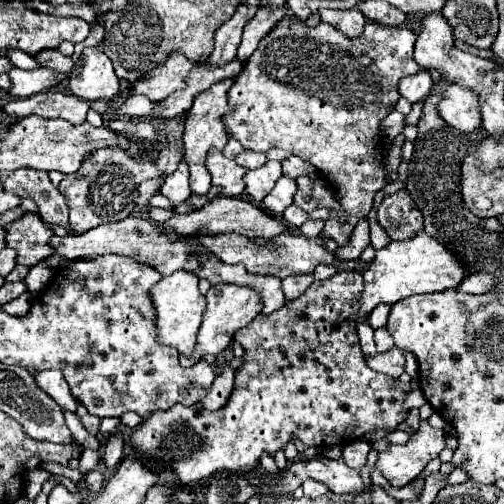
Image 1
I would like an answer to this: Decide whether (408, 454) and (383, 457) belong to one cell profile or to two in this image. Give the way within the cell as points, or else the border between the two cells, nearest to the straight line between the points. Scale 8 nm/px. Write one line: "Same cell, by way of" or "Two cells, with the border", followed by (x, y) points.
Same cell, by way of (395, 457)

